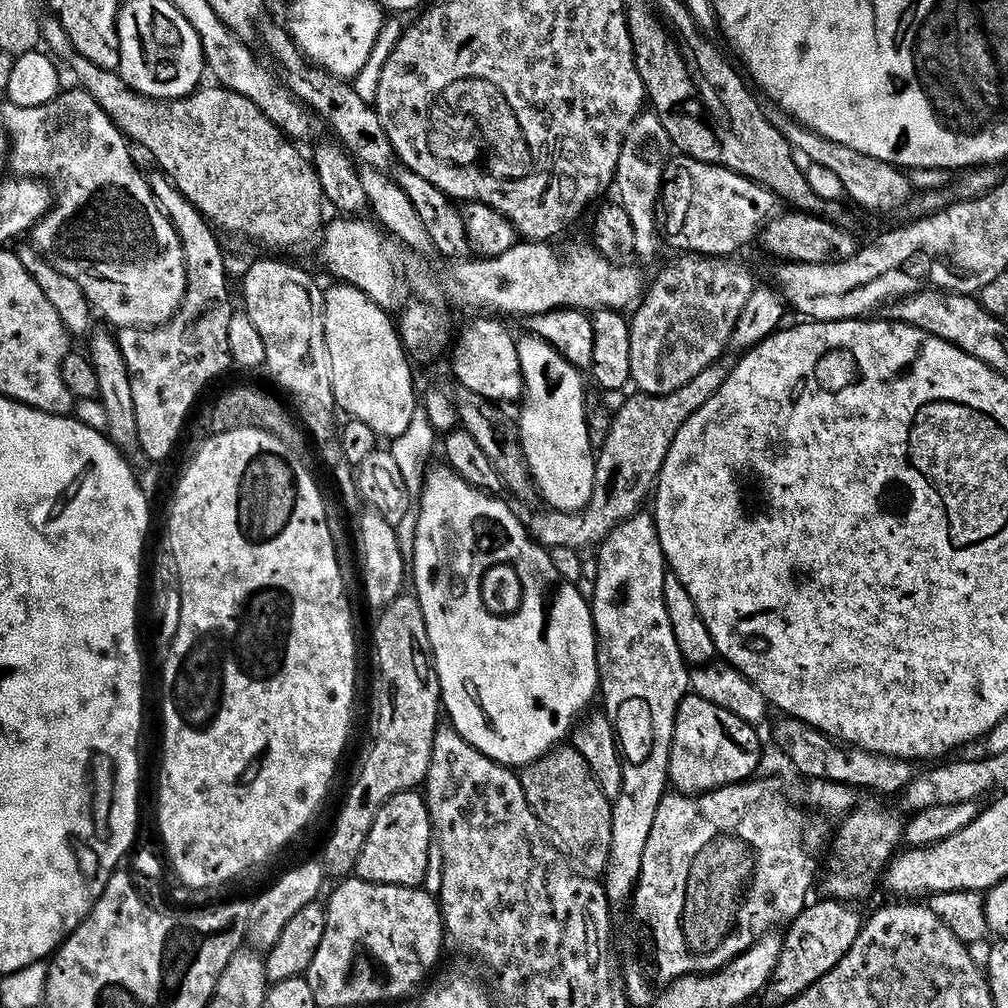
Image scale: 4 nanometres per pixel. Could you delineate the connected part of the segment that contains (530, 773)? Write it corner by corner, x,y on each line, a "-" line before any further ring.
560,746
527,765
519,777
522,790
526,790
530,810
534,810
541,825
554,837
555,843
589,877
599,877
608,866
608,852
614,848
613,801
602,794
602,786
594,778
586,758
582,758
574,747

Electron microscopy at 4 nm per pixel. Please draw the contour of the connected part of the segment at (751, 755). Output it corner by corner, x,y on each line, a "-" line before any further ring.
689,694
676,711
674,738
668,763
668,778
673,789
684,794
703,794
727,784
743,784
755,777
760,768
760,736
742,718

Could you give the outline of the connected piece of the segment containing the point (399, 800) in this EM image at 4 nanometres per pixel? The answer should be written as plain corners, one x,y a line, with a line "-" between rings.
419,791
400,792
392,796
382,806
374,818
374,826
366,838
366,846
356,863
355,875
366,882
375,884
393,884
403,888
415,888
423,885
428,876
428,863
434,860
434,816
428,813
428,804
420,797

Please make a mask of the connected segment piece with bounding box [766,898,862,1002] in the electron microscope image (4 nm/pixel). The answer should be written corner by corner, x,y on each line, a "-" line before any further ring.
821,899
821,904
809,903
799,916
787,925
788,933
782,936
781,954
768,981
766,995
772,1000
787,1002
813,980
820,979
829,972
854,946
862,927
861,921
852,920
852,912
847,903
839,900

